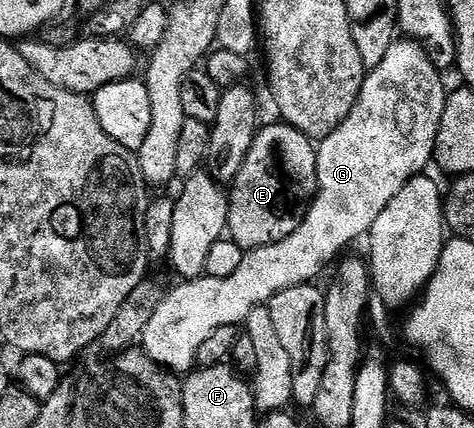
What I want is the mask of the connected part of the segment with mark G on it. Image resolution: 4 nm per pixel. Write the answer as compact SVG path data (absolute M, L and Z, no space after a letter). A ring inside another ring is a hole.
M393 41L390 51L386 51L386 59L382 59L378 67L367 70L364 85L350 115L346 115L343 123L330 136L319 142L316 150L316 191L298 231L273 245L247 250L242 263L238 263L238 271L234 271L234 275L226 275L226 279L205 275L194 281L184 281L177 289L169 288L145 325L142 336L145 356L173 374L187 374L196 365L198 347L202 347L202 343L206 343L218 327L239 326L239 321L240 324L247 322L250 311L267 306L274 295L290 287L315 282L315 277L328 264L331 266L345 252L343 249L347 245L367 235L372 230L374 219L390 207L390 199L394 199L394 195L398 195L398 191L402 191L405 183L413 177L421 176L433 160L438 123L442 119L446 96L440 77L441 70L432 64L428 54L415 41Z

